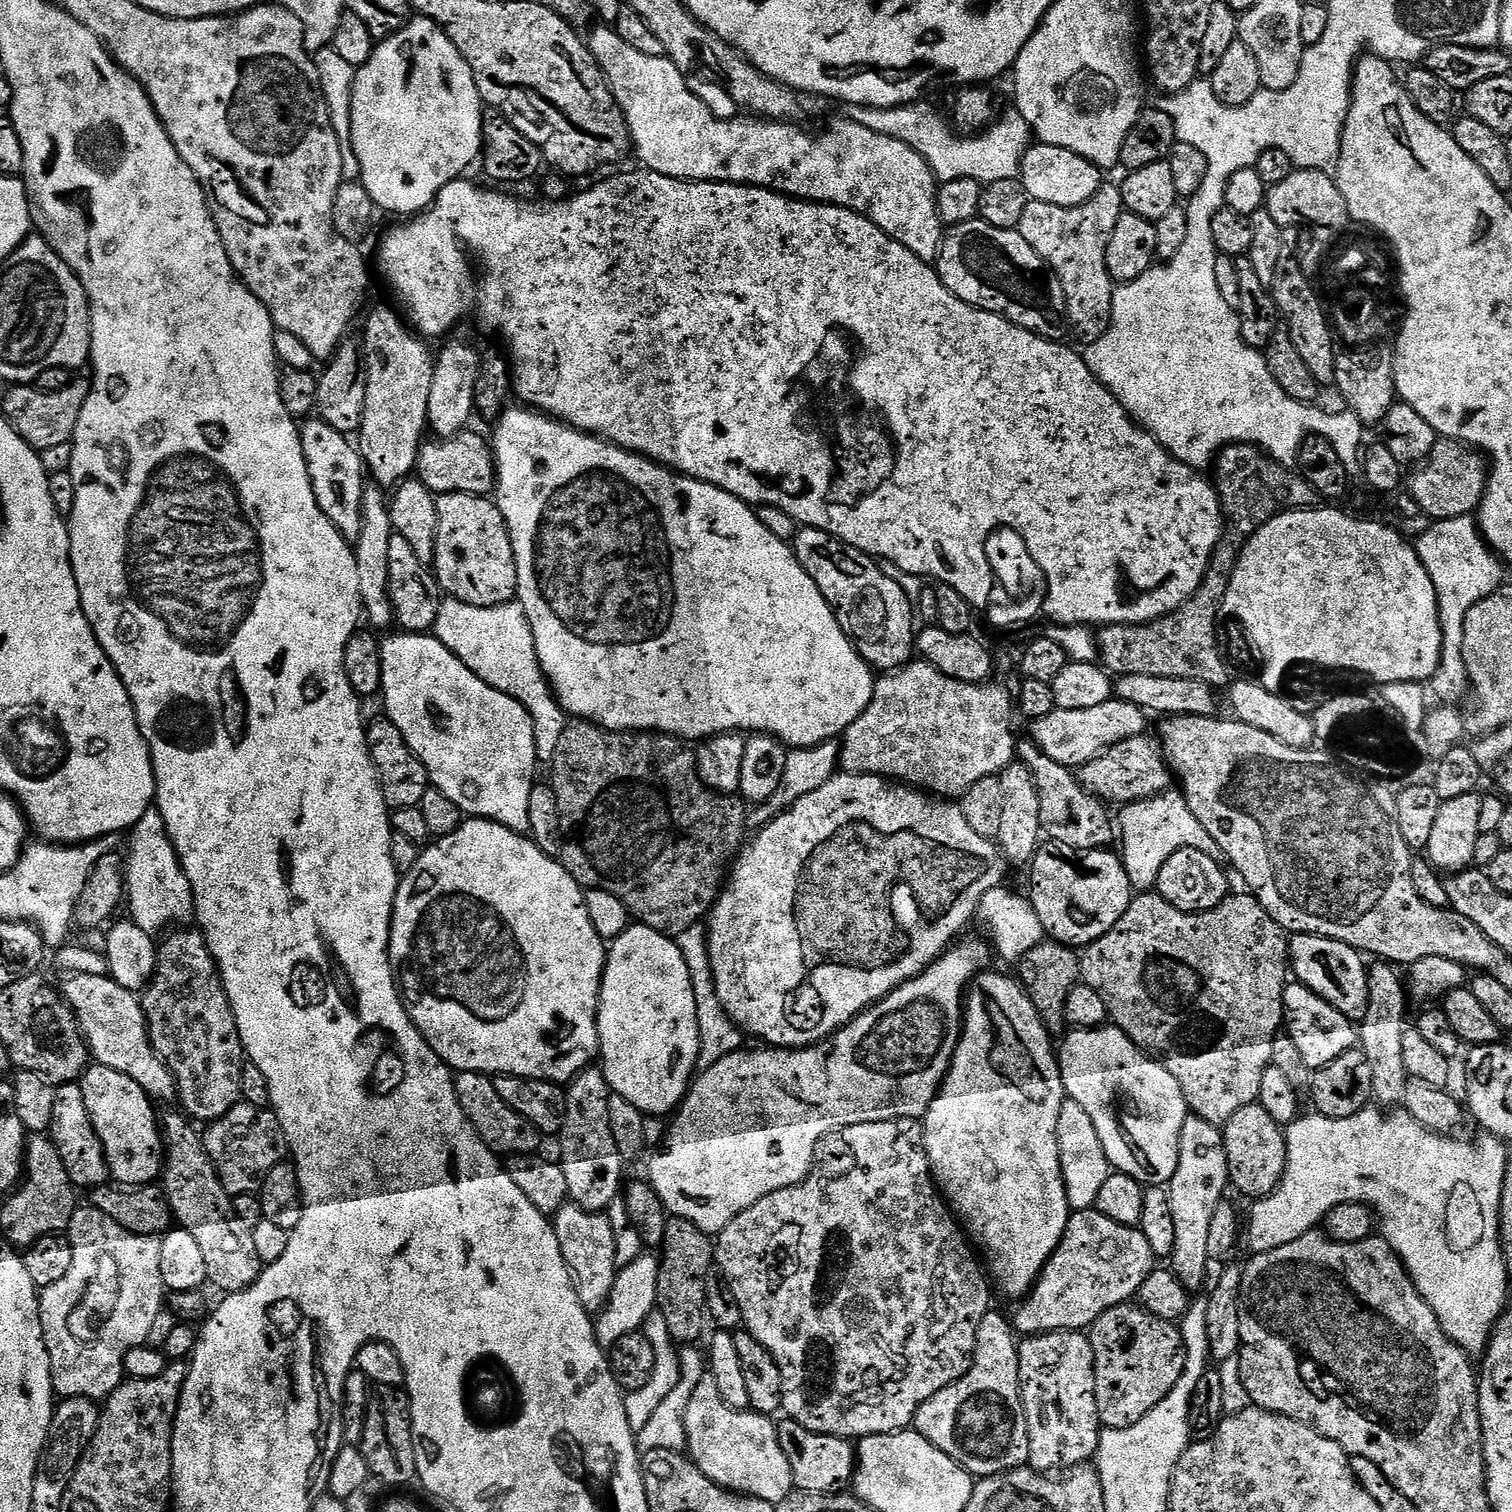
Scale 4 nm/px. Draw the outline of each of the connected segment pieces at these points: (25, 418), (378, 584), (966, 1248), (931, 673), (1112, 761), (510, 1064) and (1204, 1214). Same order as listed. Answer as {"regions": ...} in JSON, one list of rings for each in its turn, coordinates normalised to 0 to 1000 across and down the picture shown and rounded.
{"regions":[[[[48,251],[43,257],[30,258],[18,254],[6,256],[3,262],[1,272],[4,276],[11,282],[11,286],[24,298],[37,296],[39,294],[44,294],[52,282],[52,274],[57,269],[60,254],[58,251]]],[[[246,319],[241,323],[239,329],[239,351],[234,358],[234,364],[237,372],[237,393],[238,401],[243,412],[247,416],[260,415],[261,404],[258,397],[258,356],[261,353],[258,331],[255,323]]],[[[608,740],[575,741],[569,743],[559,743],[552,749],[547,749],[540,759],[537,774],[531,780],[522,786],[515,786],[514,788],[507,790],[501,795],[496,796],[481,810],[478,810],[477,815],[479,815],[475,817],[475,823],[478,826],[478,833],[479,832],[481,835],[487,846],[485,849],[491,860],[494,875],[497,875],[497,880],[522,905],[524,904],[526,907],[526,913],[532,915],[532,921],[534,923],[534,931],[540,939],[539,941],[544,946],[559,951],[571,951],[600,945],[613,926],[618,925],[620,919],[636,912],[643,904],[647,877],[657,864],[657,852],[651,837],[651,839],[648,837],[643,826],[644,821],[638,810],[634,806],[629,796],[623,790],[616,776],[616,769],[614,761],[611,760],[611,745]]],[[[610,435],[604,436],[603,438],[596,440],[595,442],[585,444],[584,446],[580,449],[573,470],[570,470],[569,474],[557,485],[557,489],[555,490],[555,507],[561,511],[587,512],[593,517],[600,517],[603,520],[608,520],[609,522],[613,522],[614,524],[618,525],[622,528],[637,527],[638,524],[642,522],[642,520],[644,520],[644,517],[649,517],[649,515],[652,515],[653,513],[661,513],[664,509],[668,507],[673,502],[672,493],[673,491],[673,486],[672,487],[671,483],[669,482],[669,466],[671,468],[671,460],[670,459],[669,460],[663,453],[656,452],[657,451],[640,452],[638,450],[632,450],[630,447],[626,447],[626,445],[621,444],[619,441],[614,439],[614,437]]],[[[761,485],[745,488],[734,493],[723,503],[716,505],[713,513],[723,526],[736,532],[741,532],[740,533],[751,532],[752,529],[759,529],[761,526],[773,523],[776,519],[776,511],[773,506],[771,495],[769,491]]],[[[310,541],[305,544],[304,548],[296,553],[292,553],[288,557],[284,558],[280,562],[274,571],[272,575],[267,577],[265,585],[261,594],[259,600],[259,623],[258,625],[259,632],[263,638],[263,650],[266,654],[266,658],[272,670],[272,674],[278,678],[278,683],[286,688],[286,691],[292,696],[297,704],[302,708],[309,708],[310,709],[319,709],[321,710],[338,710],[339,712],[343,712],[361,712],[366,714],[378,715],[379,712],[382,712],[386,706],[390,706],[392,701],[395,700],[397,692],[397,649],[399,647],[399,638],[401,637],[401,622],[394,614],[394,610],[392,607],[392,601],[389,600],[387,588],[384,588],[384,585],[365,567],[360,562],[354,558],[354,555],[349,552],[341,550],[339,548],[335,548],[334,545],[329,545],[328,543],[322,541]]],[[[786,737],[782,745],[780,753],[780,768],[779,774],[774,781],[774,790],[775,792],[775,802],[778,808],[778,821],[775,825],[774,835],[780,843],[780,847],[786,853],[797,851],[797,845],[799,843],[800,835],[800,816],[803,803],[806,798],[810,793],[810,788],[813,786],[813,773],[812,771],[812,759],[810,757],[810,749],[806,743],[802,742],[798,738]]]]}

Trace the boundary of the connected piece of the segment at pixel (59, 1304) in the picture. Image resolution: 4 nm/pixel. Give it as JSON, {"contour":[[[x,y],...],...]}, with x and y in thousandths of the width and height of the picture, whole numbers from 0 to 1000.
{"contour":[[[66,798],[51,798],[44,815],[49,825],[49,835],[46,835],[43,844],[26,854],[26,871],[34,893],[34,912],[37,914],[38,924],[60,923],[66,926],[82,915],[82,901],[85,896],[92,889],[97,890],[104,869],[110,865],[106,818],[83,811]]]}

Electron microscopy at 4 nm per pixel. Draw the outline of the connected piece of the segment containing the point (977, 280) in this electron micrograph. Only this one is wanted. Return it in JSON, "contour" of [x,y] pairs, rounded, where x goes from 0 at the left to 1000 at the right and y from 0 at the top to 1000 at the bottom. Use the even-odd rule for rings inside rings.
{"contour":[[[647,144],[630,148],[626,151],[624,159],[622,161],[622,168],[618,173],[618,177],[622,185],[634,197],[646,204],[651,204],[653,206],[659,206],[665,209],[675,217],[681,217],[688,222],[694,224],[699,222],[698,219],[705,214],[705,194],[700,181],[690,171],[676,157],[671,151],[661,151]]]}

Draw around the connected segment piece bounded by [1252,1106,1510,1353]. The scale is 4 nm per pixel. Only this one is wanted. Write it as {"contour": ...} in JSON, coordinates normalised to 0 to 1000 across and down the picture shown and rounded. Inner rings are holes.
{"contour":[[[905,731],[901,735],[896,737],[893,739],[885,739],[884,738],[874,738],[867,737],[868,738],[860,737],[859,739],[851,744],[851,751],[852,753],[852,771],[849,774],[849,778],[847,780],[847,783],[838,791],[831,793],[831,797],[828,799],[828,823],[831,828],[839,828],[841,825],[851,824],[856,821],[859,817],[862,817],[871,812],[870,810],[876,806],[880,797],[887,796],[898,794],[904,796],[909,800],[909,804],[915,810],[915,817],[917,818],[921,825],[926,830],[929,837],[931,839],[934,846],[937,847],[940,854],[946,860],[947,866],[952,872],[952,875],[955,876],[958,884],[961,886],[968,890],[969,892],[974,895],[981,895],[985,888],[990,874],[995,869],[997,860],[997,837],[995,831],[995,821],[993,819],[993,812],[992,810],[993,794],[995,784],[995,776],[999,774],[997,770],[997,762],[995,757],[991,751],[983,750],[979,754],[979,758],[973,759],[971,757],[962,757],[960,754],[957,754],[957,751],[952,748],[948,748],[942,743],[939,743],[931,734],[921,734],[919,738],[915,738],[912,735],[913,733],[910,731]]]}

